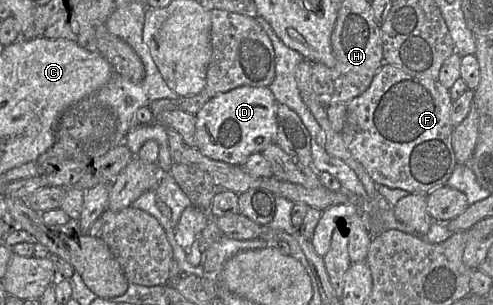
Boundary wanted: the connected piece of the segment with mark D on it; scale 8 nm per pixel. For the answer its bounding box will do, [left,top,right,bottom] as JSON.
[195,86,277,165]

